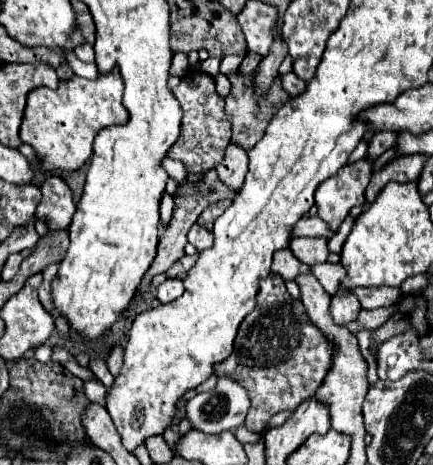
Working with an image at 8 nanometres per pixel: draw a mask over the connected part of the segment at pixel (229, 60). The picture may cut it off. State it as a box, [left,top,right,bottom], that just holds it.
[220,56,242,74]

